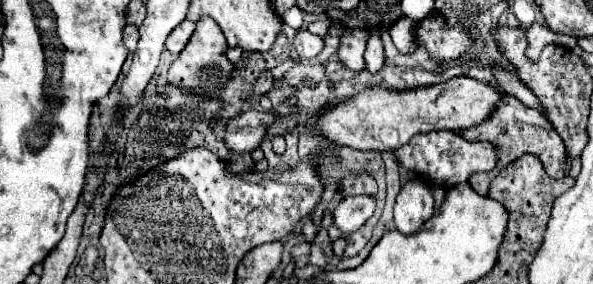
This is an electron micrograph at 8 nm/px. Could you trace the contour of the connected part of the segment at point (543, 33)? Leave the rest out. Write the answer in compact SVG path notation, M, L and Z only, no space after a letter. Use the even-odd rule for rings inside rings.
M531 24L527 28L527 38L529 38L529 50L527 50L529 60L537 60L541 48L547 46L547 44L565 46L565 48L575 48L577 46L577 38L551 32L547 26L541 26L541 24Z

